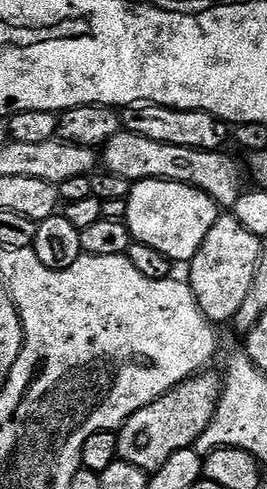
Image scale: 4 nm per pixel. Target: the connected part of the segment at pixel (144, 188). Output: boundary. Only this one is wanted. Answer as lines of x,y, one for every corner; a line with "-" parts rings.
141,179
133,182
126,206
126,222
133,240
150,245
150,249
158,249
158,253
177,264
187,264
196,256
206,233
210,233
222,214
221,208
205,191
165,179

